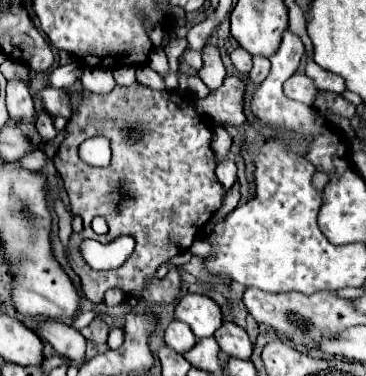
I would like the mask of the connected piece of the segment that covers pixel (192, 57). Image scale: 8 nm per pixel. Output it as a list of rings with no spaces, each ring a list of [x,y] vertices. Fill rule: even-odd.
[[[184,51],[184,55],[178,59],[178,61],[182,61],[182,63],[186,63],[186,65],[190,65],[192,69],[200,69],[202,67],[202,51]]]

